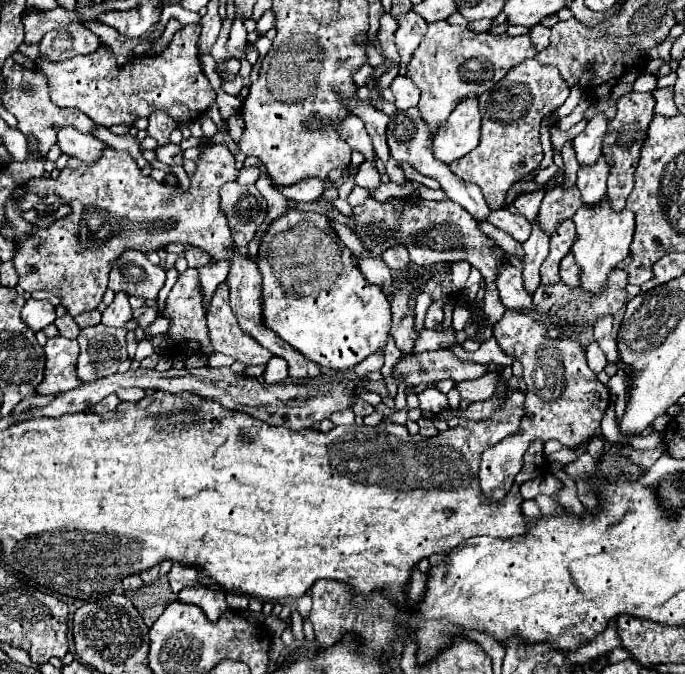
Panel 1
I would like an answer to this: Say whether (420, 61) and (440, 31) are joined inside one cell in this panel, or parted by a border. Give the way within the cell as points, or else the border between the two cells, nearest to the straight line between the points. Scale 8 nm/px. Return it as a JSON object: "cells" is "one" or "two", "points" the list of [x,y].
{"cells":"one","points":[[426,44]]}

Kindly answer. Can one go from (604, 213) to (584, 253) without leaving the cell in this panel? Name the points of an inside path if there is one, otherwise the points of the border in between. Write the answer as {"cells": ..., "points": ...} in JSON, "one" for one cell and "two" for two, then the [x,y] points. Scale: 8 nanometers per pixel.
{"cells":"one","points":[[592,233]]}

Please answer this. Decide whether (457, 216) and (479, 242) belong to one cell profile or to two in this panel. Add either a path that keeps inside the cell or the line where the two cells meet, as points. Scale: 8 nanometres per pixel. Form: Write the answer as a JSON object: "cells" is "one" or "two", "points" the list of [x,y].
{"cells":"one","points":[[453,227],[465,239]]}

